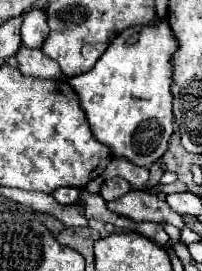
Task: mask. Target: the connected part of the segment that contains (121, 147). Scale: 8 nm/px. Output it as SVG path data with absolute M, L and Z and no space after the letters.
M156 20L148 28L130 28L118 36L102 54L96 66L68 80L80 98L90 130L96 140L106 144L114 156L122 156L136 166L154 164L166 150L172 136L172 94L170 94L170 56L176 40L166 20Z

